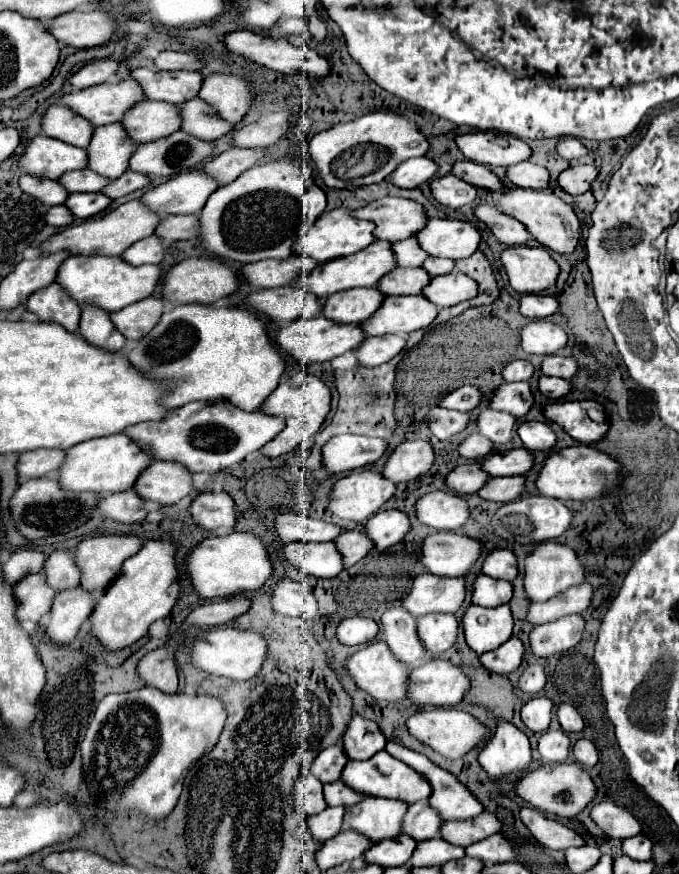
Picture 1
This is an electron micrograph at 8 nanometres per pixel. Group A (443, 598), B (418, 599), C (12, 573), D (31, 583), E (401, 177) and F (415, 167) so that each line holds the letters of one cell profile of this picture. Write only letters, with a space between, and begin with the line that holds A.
A B
C
D
E F

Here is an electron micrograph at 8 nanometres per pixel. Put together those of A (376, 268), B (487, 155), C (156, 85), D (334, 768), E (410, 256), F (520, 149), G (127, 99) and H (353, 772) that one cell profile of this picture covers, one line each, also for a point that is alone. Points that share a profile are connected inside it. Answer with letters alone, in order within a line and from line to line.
A
B F
C
D
E
G
H

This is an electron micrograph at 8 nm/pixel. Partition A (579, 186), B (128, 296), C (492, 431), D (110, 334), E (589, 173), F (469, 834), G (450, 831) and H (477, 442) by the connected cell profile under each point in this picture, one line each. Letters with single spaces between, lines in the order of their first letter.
A E
B
C
D
F G
H

